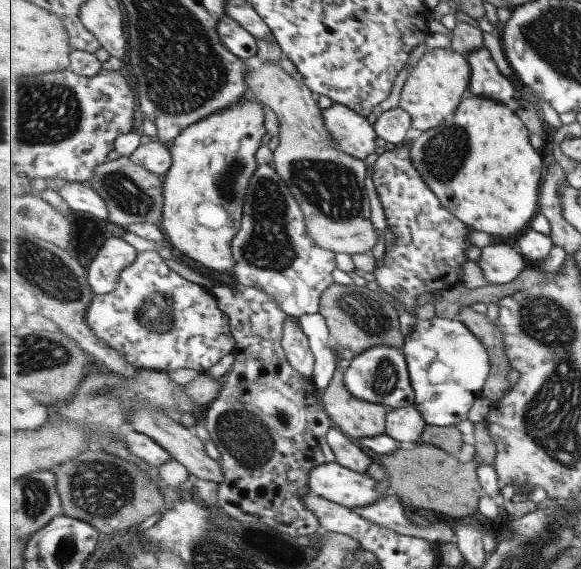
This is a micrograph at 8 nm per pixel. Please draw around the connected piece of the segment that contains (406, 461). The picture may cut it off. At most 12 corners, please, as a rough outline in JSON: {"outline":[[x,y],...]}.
{"outline":[[486,420],[462,462],[422,442],[380,454],[385,481],[404,508],[455,518],[485,494],[482,463],[498,450]]}

